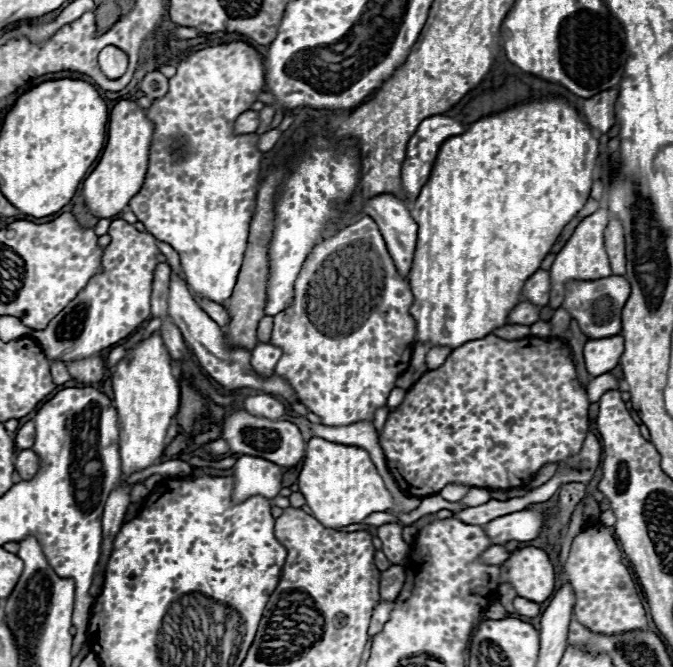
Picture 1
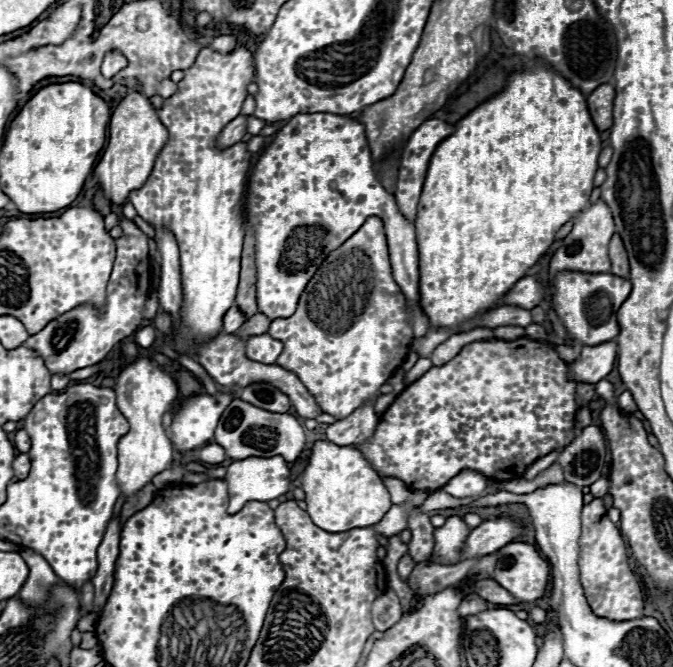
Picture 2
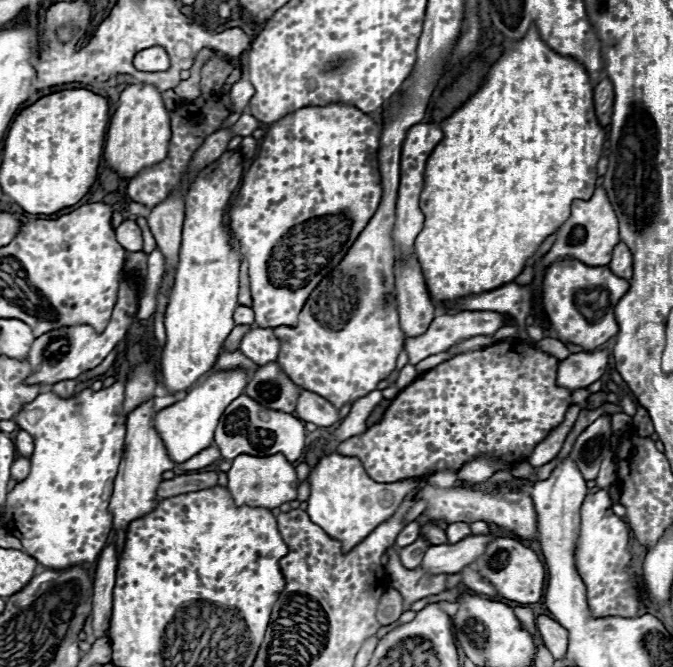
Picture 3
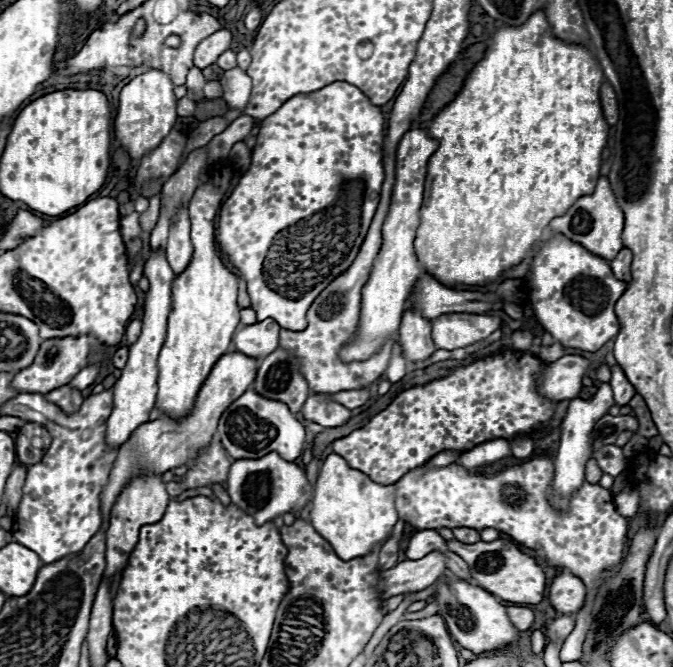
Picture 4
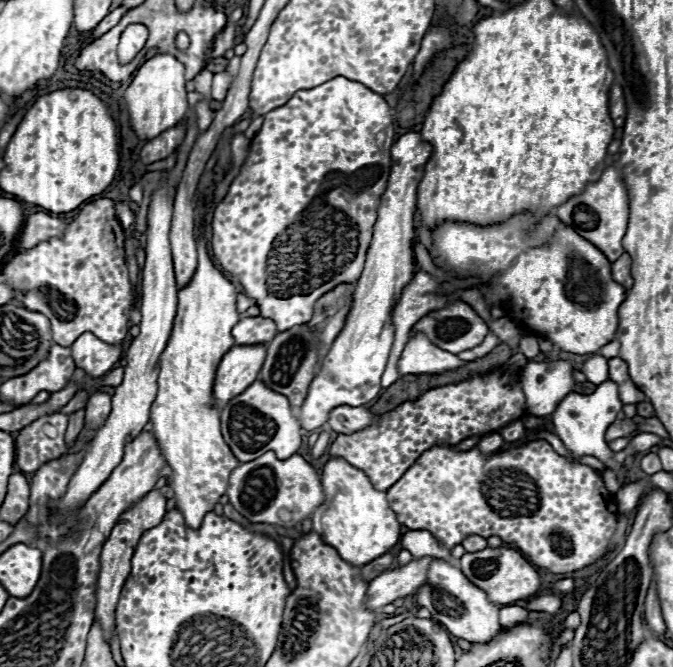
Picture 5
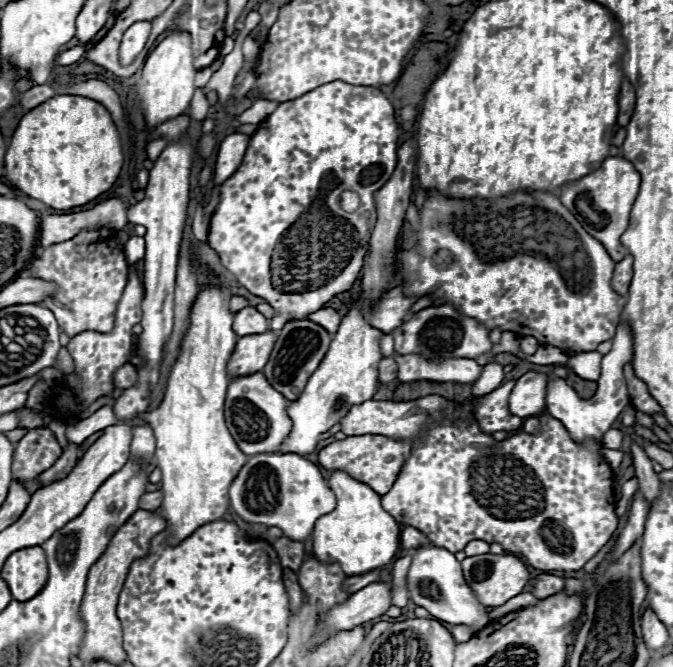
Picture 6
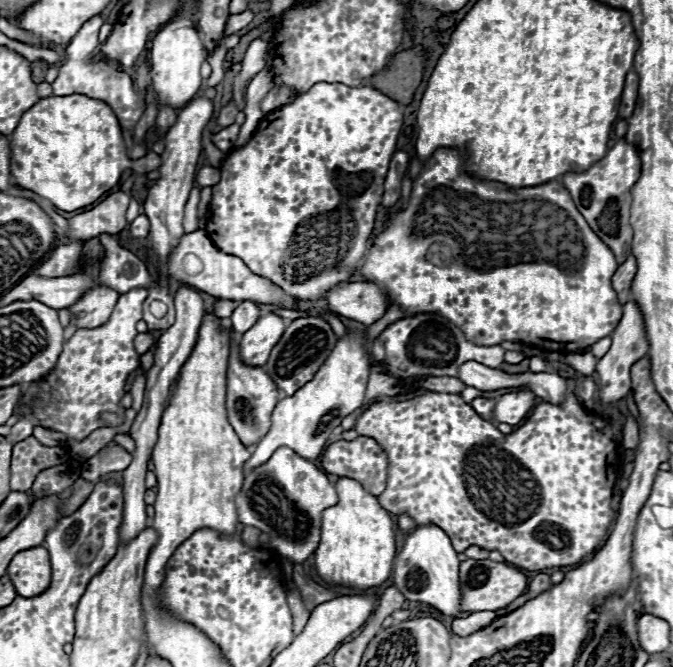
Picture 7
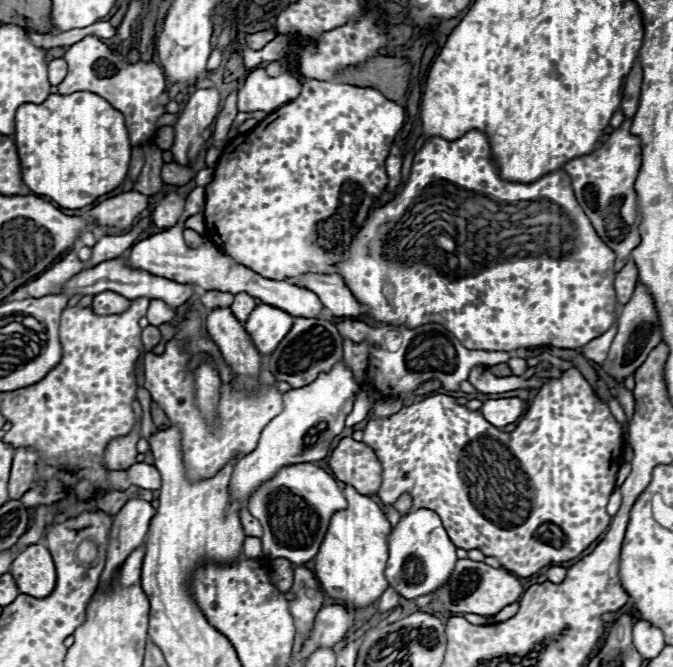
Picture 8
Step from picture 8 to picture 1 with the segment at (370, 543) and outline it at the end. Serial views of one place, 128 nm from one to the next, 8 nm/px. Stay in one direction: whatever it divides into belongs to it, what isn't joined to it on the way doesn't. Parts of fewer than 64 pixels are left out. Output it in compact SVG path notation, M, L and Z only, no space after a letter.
M312 438L306 444L306 458L298 476L298 486L314 518L326 528L360 524L368 514L386 512L394 506L394 498L384 486L382 476L366 450L328 442L324 438Z

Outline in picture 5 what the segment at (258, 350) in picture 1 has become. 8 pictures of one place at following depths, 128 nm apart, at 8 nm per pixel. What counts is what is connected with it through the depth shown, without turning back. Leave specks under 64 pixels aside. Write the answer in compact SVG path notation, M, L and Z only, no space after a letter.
M260 316L242 318L232 330L232 336L234 336L238 346L268 344L276 334L278 334L278 330L274 328L274 322L266 320L266 318L260 318Z

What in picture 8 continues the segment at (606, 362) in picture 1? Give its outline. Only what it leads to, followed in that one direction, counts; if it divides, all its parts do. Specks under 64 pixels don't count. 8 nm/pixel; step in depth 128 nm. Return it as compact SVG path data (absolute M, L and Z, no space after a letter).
M498 398L486 400L482 406L484 418L494 426L506 426L516 422L524 412L524 402L520 398Z

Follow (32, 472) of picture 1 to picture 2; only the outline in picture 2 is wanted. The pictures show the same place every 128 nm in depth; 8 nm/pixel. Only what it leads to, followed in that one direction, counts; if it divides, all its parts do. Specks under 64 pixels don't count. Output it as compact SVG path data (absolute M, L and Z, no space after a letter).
M18 454L14 458L14 476L16 478L26 478L30 472L30 458L28 454Z

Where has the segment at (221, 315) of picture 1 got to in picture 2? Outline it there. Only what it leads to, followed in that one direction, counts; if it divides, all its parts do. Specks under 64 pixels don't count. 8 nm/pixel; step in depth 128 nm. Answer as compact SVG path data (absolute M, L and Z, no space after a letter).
M232 306L226 314L224 314L224 320L222 320L222 330L226 332L226 334L232 334L232 332L236 332L240 326L242 326L242 322L244 322L244 314L240 312L240 308L238 306Z

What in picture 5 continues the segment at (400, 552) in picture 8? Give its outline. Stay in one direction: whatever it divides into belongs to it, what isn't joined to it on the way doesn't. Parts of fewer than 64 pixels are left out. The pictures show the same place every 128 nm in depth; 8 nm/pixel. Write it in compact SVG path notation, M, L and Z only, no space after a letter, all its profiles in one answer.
M438 558L432 560L428 568L428 584L424 584L416 592L416 602L428 608L432 618L444 624L452 636L468 640L470 644L486 644L494 636L498 636L498 632L504 630L498 622L498 610L500 610L498 604L490 604L486 592L482 592L480 588L474 588L474 584L470 584L470 580L462 576L460 568Z

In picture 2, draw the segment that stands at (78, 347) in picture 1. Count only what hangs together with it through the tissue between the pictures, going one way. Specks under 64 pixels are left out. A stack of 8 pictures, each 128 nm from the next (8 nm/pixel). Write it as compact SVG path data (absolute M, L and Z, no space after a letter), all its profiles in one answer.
M120 220L118 224L122 228L122 236L116 238L116 260L114 270L106 288L106 304L104 314L98 312L92 304L80 304L78 308L58 316L50 324L46 324L44 330L38 334L32 334L24 346L36 350L42 358L46 368L52 374L70 374L78 368L86 368L92 364L102 362L108 352L134 334L142 322L144 302L150 290L150 258L148 258L148 238L144 232L138 230L138 226L132 220Z

